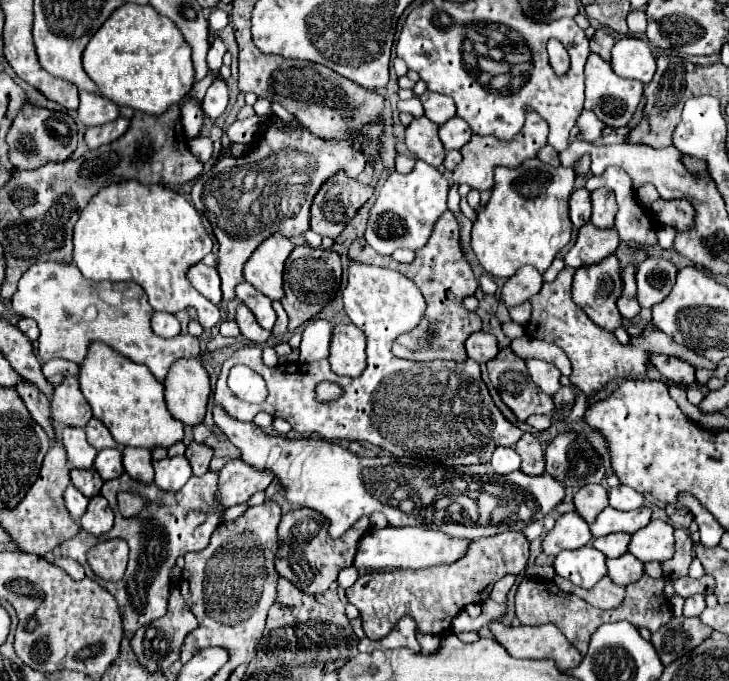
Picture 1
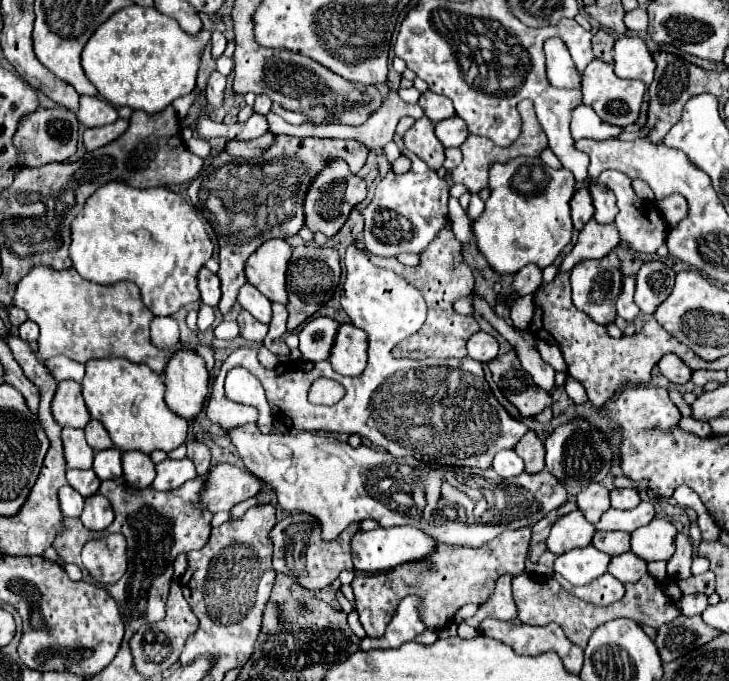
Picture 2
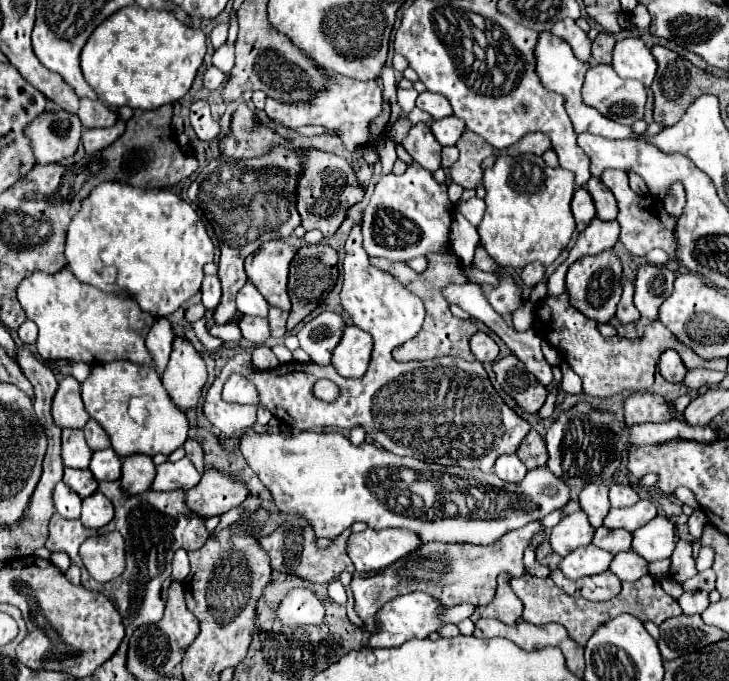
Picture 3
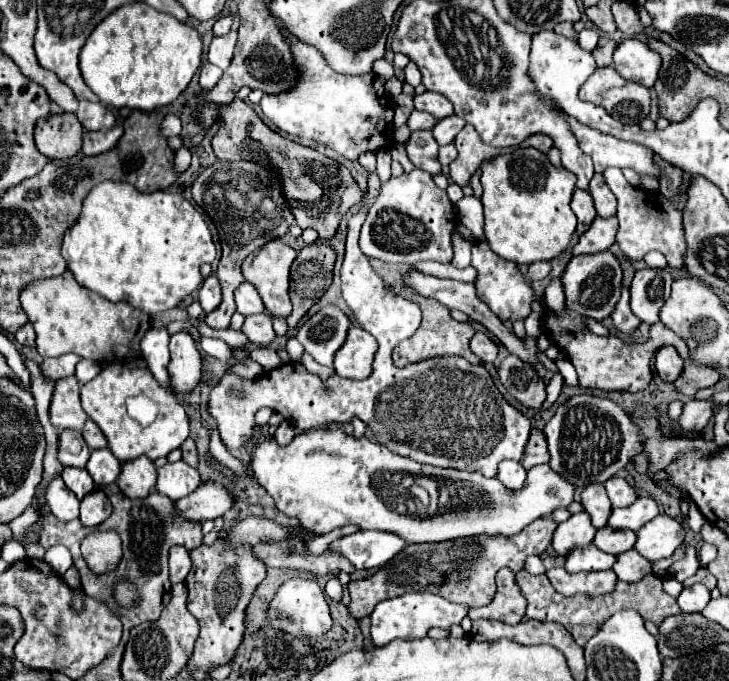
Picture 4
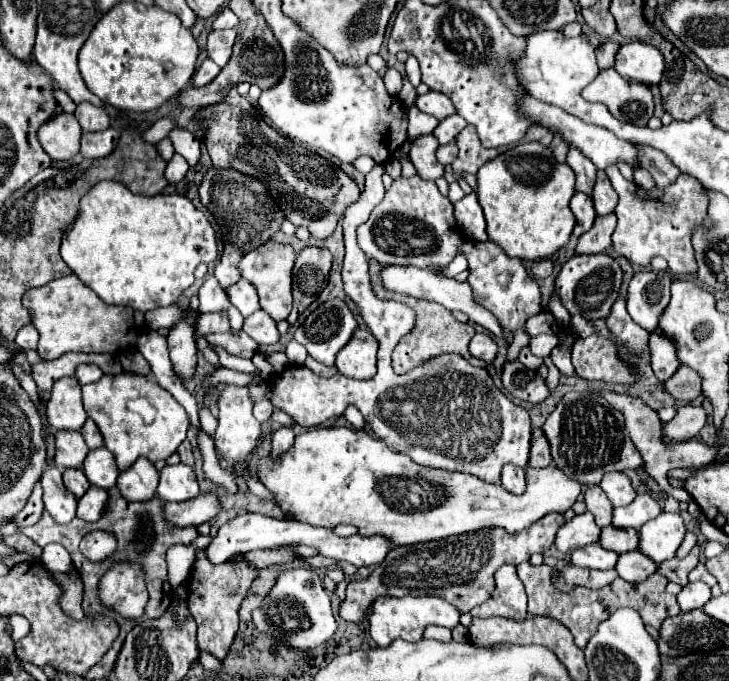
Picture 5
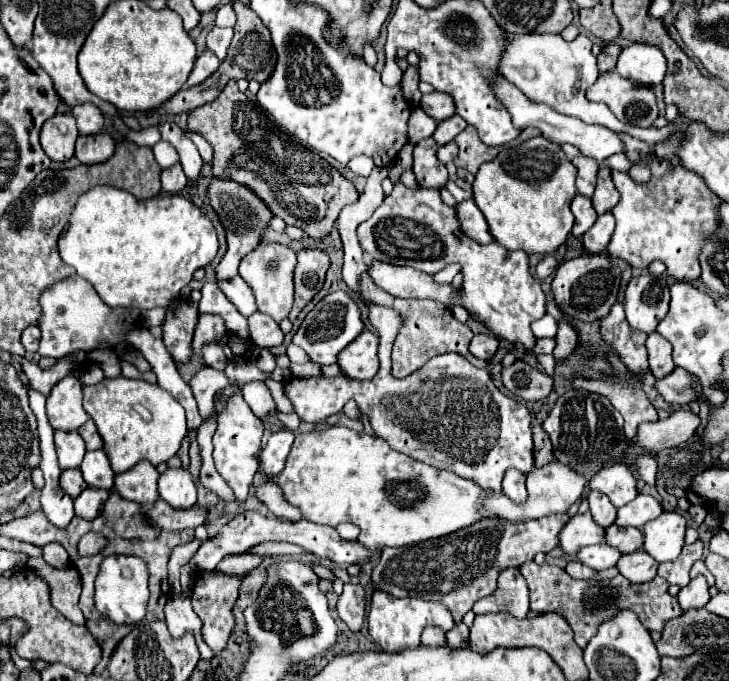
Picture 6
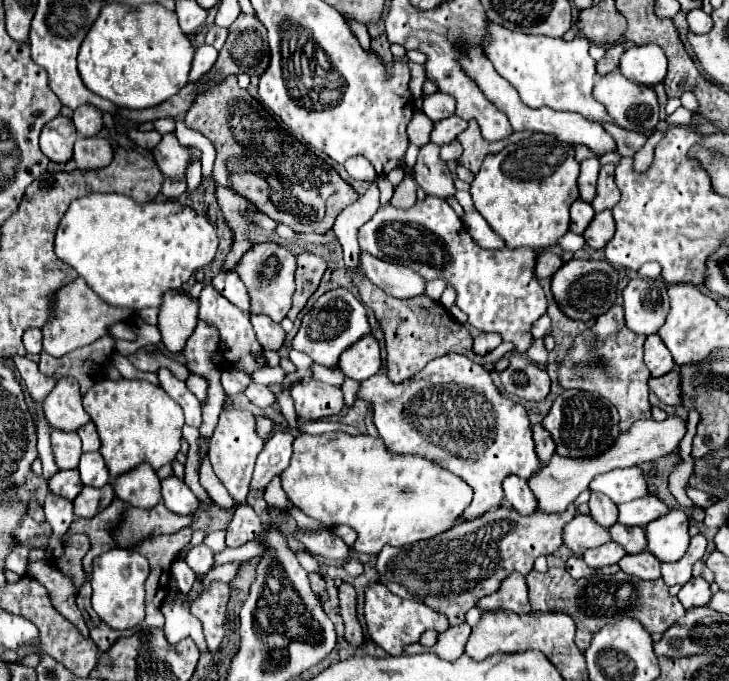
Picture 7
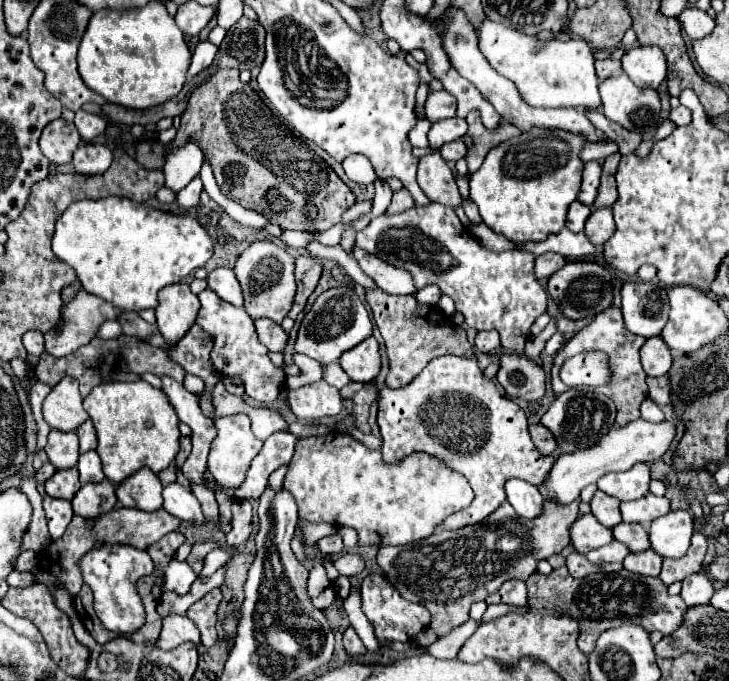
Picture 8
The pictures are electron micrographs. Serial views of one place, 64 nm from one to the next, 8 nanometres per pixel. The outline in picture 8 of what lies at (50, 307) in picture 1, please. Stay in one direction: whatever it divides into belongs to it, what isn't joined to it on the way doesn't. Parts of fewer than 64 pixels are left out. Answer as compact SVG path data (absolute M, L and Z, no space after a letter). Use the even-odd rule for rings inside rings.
M80 288L74 300L62 308L62 318L56 330L44 334L48 354L66 356L76 348L88 344L94 338L96 328L104 320L116 320L120 310L116 310L108 302L102 304L100 302L102 302L100 298L84 294L84 290ZM100 308L102 308L102 320L100 320Z

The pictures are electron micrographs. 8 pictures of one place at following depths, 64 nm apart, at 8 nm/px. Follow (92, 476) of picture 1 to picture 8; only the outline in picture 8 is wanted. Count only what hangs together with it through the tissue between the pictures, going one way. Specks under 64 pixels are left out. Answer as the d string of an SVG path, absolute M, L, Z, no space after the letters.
M76 468L56 470L56 474L46 482L46 494L54 496L54 498L72 500L78 490L80 490L80 482L78 482L78 470Z

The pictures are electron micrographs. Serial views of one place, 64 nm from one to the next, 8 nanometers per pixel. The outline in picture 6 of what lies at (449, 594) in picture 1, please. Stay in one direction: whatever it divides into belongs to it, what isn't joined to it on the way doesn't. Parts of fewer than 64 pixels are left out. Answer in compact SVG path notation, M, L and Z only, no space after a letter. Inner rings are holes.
M550 514L538 520L526 520L526 522L516 522L516 524L504 518L482 518L462 530L456 530L456 534L446 534L444 538L434 538L434 540L418 542L414 546L404 546L404 548L384 548L374 568L374 574L372 574L374 588L394 594L396 598L416 596L416 598L438 602L446 606L452 612L454 622L460 624L464 614L474 606L476 600L490 596L496 590L498 574L502 570L522 568L522 564L534 560L538 552L542 554L552 552L558 546L558 534L568 520L570 520L568 514ZM344 584L344 590L338 598L338 616L346 622L352 632L360 632L364 622L364 606L366 592L358 584Z

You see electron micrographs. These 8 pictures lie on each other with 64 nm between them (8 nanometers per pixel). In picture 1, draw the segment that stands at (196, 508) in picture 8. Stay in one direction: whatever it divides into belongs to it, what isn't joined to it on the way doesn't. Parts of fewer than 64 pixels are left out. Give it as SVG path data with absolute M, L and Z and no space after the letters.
M174 456L174 458L164 458L154 462L154 484L160 490L172 490L178 492L192 476L192 466L186 456Z

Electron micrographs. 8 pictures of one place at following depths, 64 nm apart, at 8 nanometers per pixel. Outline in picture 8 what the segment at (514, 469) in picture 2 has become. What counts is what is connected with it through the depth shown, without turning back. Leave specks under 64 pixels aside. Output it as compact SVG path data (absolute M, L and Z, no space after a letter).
M514 478L506 484L506 494L508 494L508 502L518 512L520 518L534 520L542 514L544 498L536 486Z

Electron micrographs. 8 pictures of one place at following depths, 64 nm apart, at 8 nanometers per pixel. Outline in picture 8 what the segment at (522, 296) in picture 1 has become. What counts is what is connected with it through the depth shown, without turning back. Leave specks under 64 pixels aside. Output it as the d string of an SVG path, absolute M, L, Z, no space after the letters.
M546 252L542 256L536 258L536 278L550 278L554 272L558 272L562 266L566 264L566 258L562 254L554 254L554 252Z

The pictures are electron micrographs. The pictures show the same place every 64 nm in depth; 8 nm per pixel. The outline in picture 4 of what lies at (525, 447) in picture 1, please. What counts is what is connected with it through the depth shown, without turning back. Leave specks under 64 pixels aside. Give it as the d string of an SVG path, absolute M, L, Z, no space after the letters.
M534 428L534 430L532 430L532 434L530 434L530 440L528 440L526 452L524 452L522 466L524 466L526 470L530 470L532 466L546 464L546 462L548 462L548 448L546 448L546 438L544 438L542 430Z

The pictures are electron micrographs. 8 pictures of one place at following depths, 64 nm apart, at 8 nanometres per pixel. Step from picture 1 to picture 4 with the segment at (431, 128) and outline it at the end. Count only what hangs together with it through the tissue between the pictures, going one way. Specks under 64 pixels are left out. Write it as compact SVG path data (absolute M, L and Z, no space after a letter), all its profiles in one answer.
M414 132L410 140L406 142L406 152L408 158L414 162L416 168L428 172L430 176L436 176L442 172L440 162L438 162L438 142L434 140L432 132Z

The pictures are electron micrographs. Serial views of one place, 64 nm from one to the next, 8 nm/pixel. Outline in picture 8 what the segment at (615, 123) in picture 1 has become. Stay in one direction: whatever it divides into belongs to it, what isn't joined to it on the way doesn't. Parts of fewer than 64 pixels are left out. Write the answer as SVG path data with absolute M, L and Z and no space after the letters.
M624 72L618 76L612 76L600 84L600 98L602 98L602 112L612 122L624 126L626 130L634 130L640 134L648 134L648 138L654 136L658 122L660 122L660 98L658 92L650 88L638 88Z

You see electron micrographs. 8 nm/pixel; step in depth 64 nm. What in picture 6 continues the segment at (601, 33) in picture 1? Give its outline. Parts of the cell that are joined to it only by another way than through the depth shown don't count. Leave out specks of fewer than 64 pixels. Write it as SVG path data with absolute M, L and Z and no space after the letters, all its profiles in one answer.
M614 42L614 44L606 44L606 46L602 48L600 56L598 56L598 68L600 68L600 72L614 70L620 52L622 52L622 46L620 46L620 44L616 44L616 42Z

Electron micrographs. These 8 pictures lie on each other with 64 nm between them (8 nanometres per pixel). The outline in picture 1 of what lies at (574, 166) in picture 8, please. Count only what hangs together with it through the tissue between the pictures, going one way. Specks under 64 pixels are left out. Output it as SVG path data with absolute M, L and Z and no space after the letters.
M538 158L526 160L520 168L494 168L490 202L478 212L472 228L472 250L486 272L496 278L510 278L524 264L544 272L556 254L570 242L572 222L568 198L576 174L572 168L552 168Z

